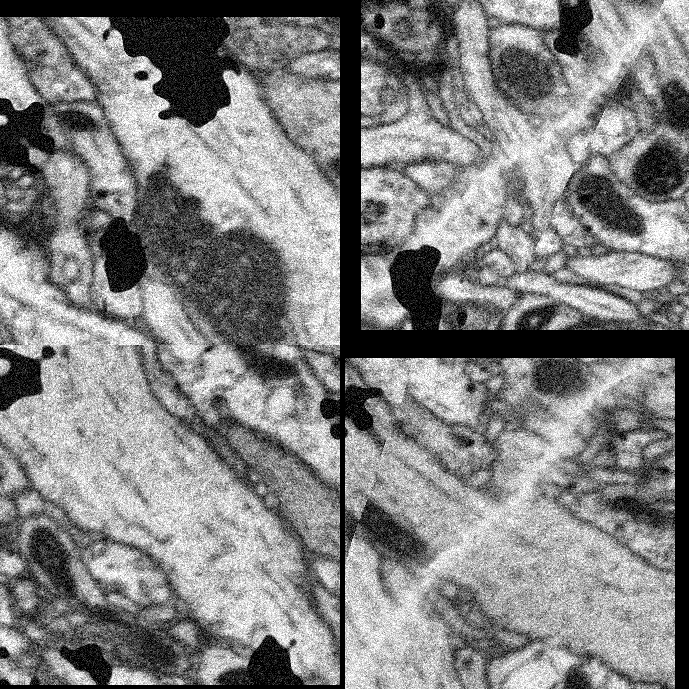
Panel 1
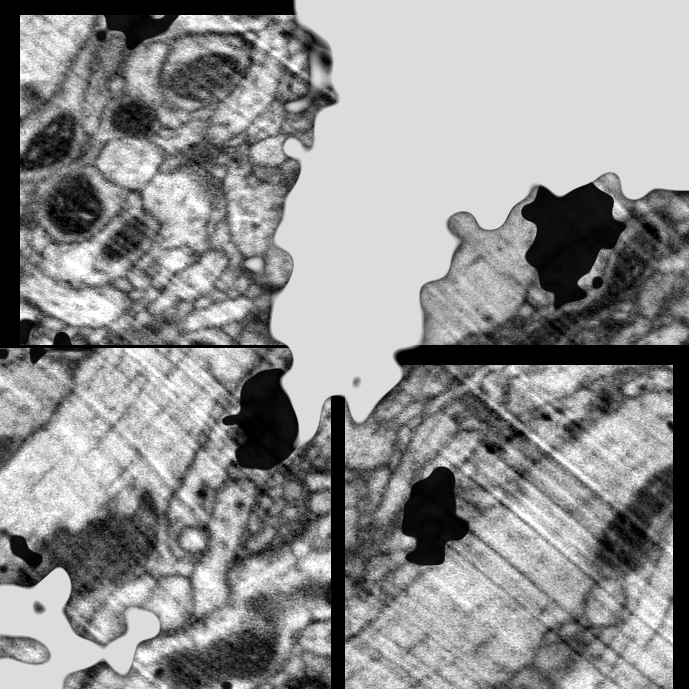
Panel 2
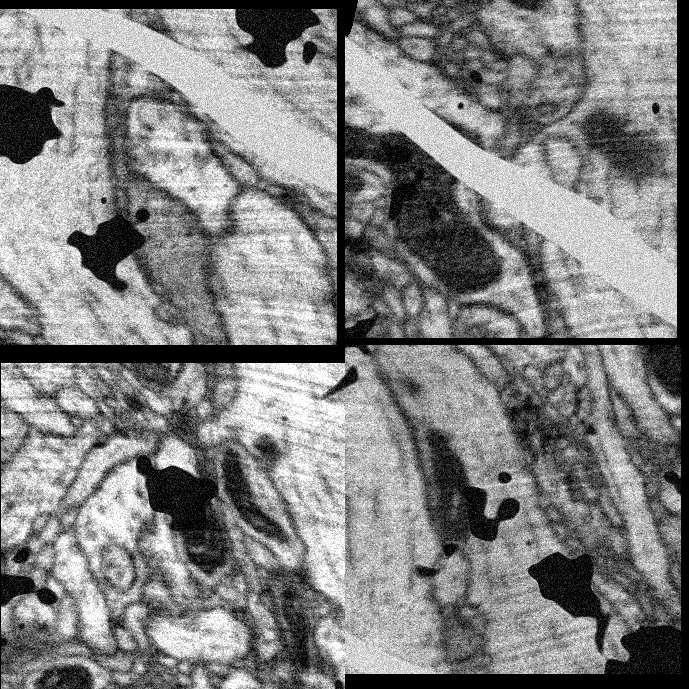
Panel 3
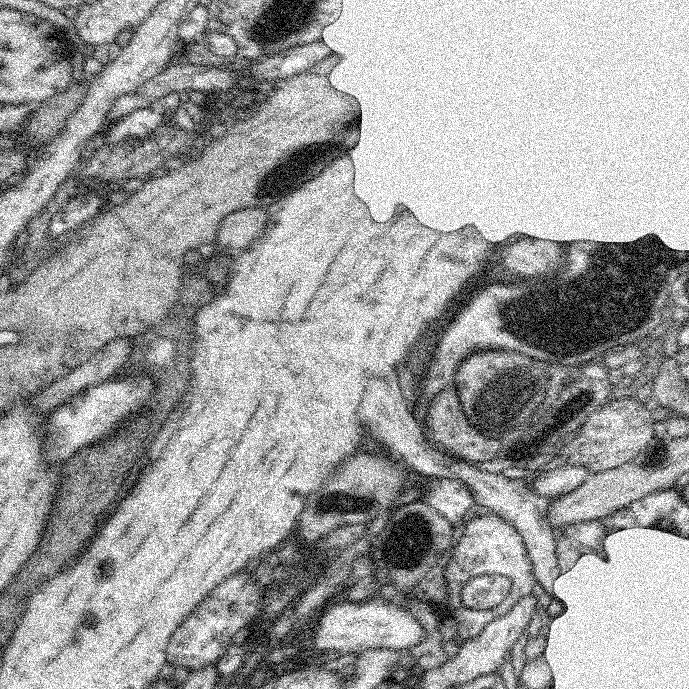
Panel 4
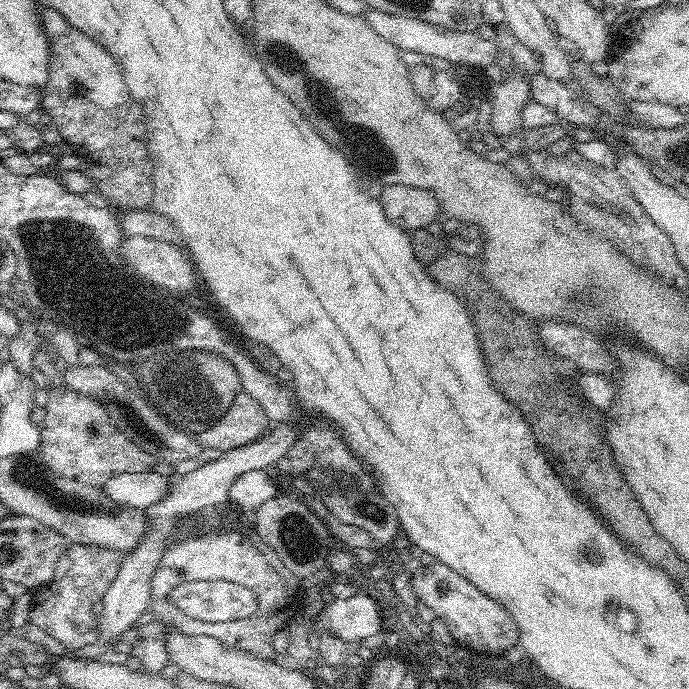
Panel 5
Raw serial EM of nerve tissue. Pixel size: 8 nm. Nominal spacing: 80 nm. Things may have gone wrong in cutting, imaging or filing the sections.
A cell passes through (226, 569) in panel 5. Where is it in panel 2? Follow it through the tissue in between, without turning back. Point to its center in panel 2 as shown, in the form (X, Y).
(179, 197)

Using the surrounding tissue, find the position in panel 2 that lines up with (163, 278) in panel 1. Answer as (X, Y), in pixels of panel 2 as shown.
(116, 589)

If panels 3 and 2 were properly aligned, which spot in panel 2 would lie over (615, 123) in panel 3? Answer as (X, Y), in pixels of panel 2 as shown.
(121, 533)

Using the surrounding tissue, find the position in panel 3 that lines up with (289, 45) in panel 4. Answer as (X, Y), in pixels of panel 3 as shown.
(502, 352)

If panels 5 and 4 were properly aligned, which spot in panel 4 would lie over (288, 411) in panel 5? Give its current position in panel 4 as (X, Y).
(400, 410)

